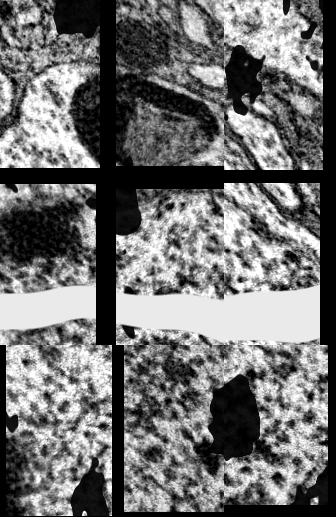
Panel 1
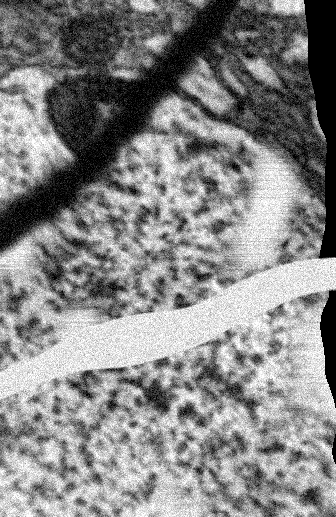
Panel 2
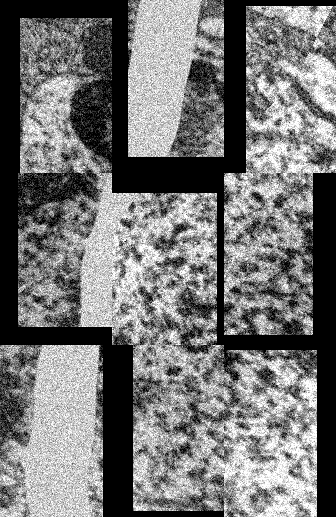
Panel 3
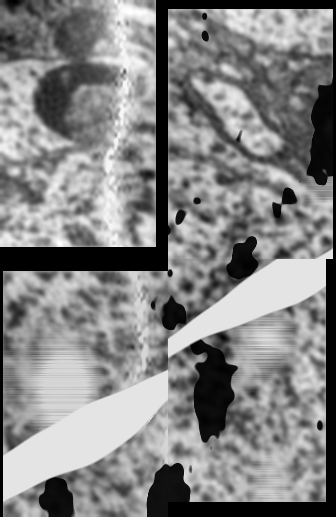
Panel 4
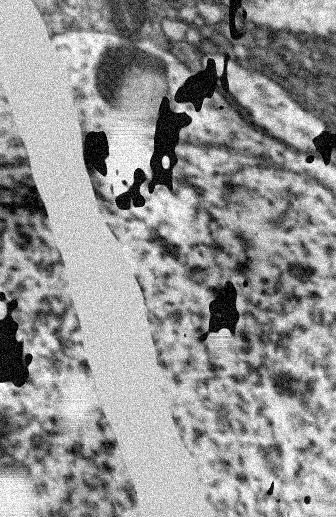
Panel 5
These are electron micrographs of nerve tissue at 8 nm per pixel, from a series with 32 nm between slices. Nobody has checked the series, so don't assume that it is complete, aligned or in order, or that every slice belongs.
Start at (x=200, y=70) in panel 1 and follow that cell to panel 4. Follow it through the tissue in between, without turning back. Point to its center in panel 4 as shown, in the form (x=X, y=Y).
(x=146, y=15)

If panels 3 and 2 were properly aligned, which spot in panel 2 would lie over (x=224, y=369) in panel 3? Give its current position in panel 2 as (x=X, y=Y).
(x=155, y=405)

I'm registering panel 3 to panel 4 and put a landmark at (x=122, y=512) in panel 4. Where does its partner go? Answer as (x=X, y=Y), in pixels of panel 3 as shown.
(x=184, y=449)

